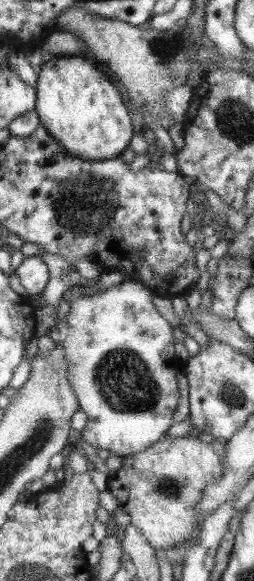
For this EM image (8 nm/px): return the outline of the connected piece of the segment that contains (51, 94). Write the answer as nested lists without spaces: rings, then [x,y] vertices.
[[[53,56],[42,64],[38,84],[38,114],[41,124],[65,146],[65,150],[73,156],[85,160],[105,160],[115,158],[125,150],[129,140],[133,138],[133,124],[127,106],[117,90],[117,86],[93,64],[93,60],[81,57]]]

